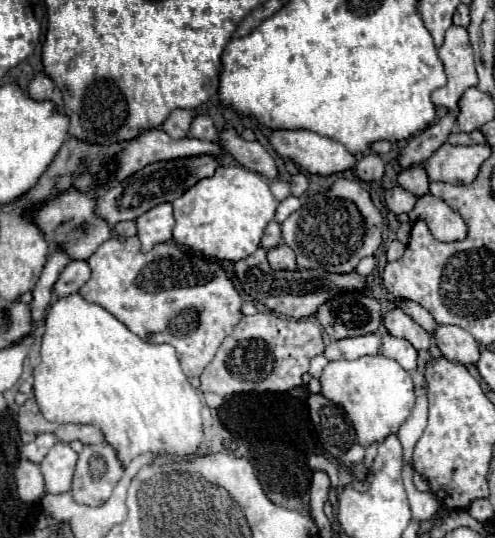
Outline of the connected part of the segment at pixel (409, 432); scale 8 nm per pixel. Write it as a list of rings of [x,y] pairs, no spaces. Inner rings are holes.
[[[417,389],[417,403],[415,403],[415,409],[413,409],[413,415],[403,423],[403,427],[399,429],[397,437],[403,445],[403,463],[411,467],[411,453],[413,453],[413,447],[417,443],[417,439],[421,437],[425,425],[427,425],[427,399],[425,399],[425,393],[423,389]]]

